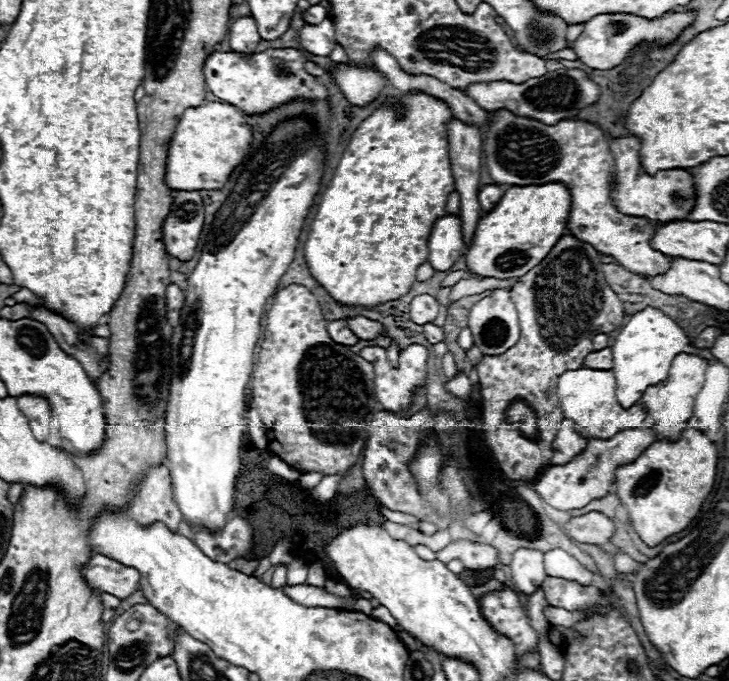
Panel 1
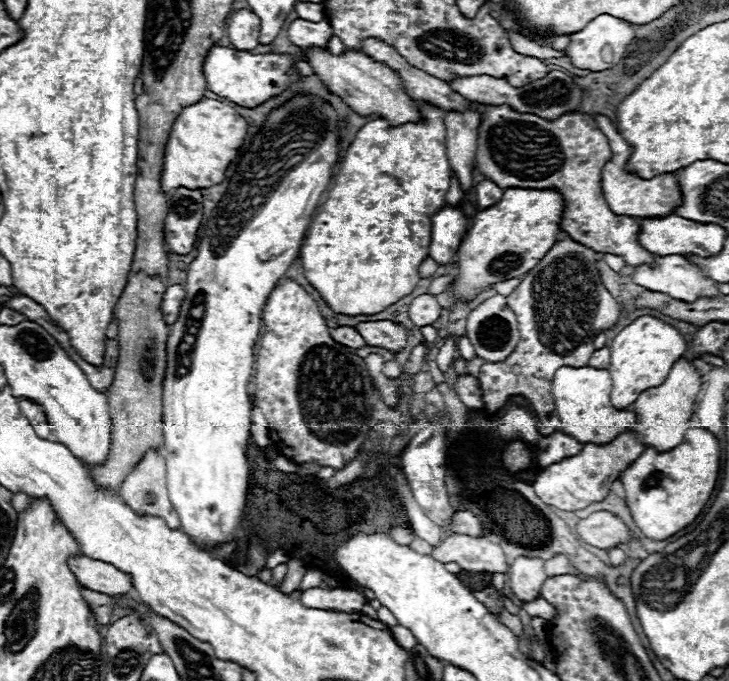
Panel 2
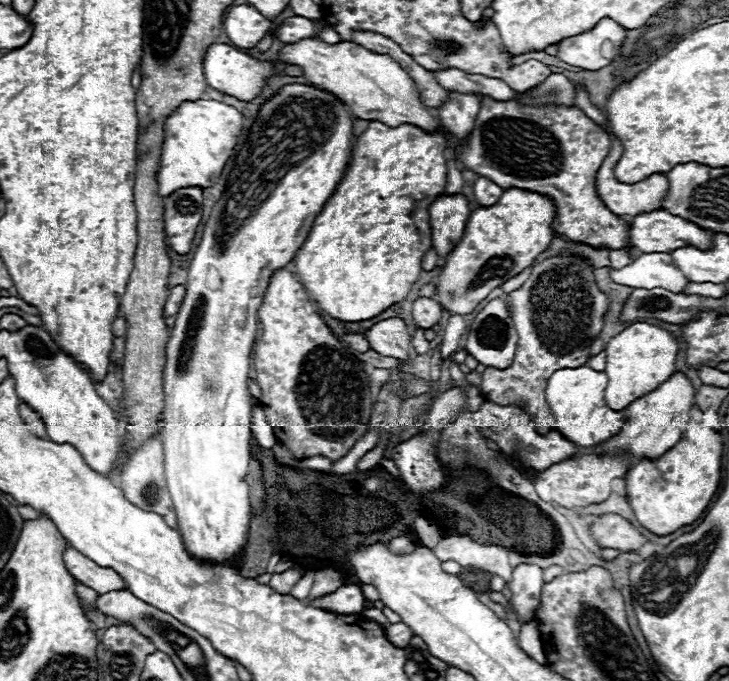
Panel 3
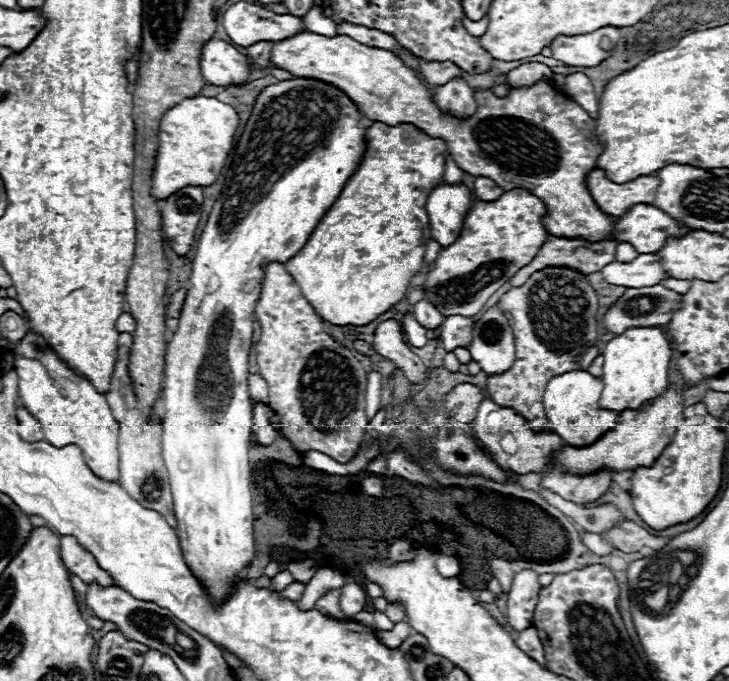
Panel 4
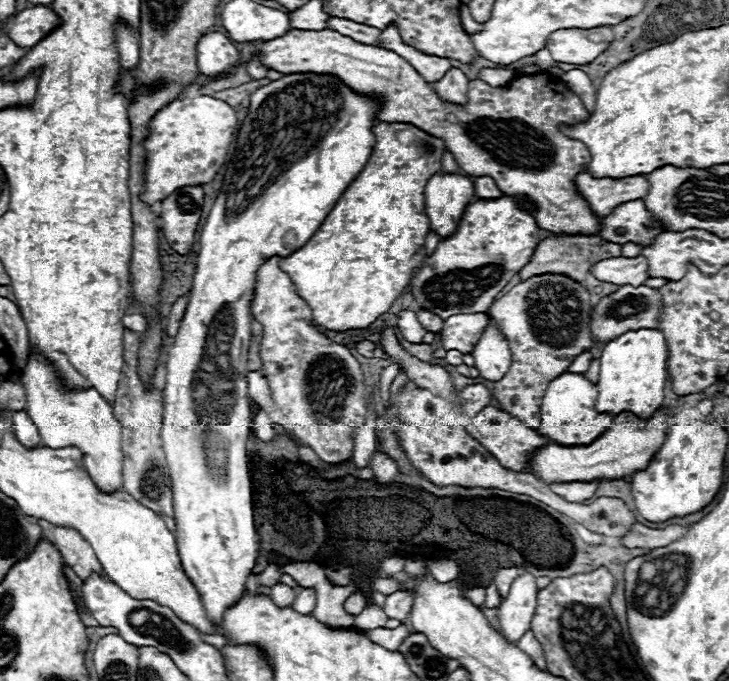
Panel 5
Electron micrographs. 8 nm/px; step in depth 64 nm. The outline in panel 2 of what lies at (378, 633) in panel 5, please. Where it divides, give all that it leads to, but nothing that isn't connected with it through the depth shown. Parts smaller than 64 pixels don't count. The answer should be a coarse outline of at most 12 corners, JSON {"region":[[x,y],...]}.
{"region":[[392,626],[392,638],[404,650],[416,644],[416,638],[404,626]]}

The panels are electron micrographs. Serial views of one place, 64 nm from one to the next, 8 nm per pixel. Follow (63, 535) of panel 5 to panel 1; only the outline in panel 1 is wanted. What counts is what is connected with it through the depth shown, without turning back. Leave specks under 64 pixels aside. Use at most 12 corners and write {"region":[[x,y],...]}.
{"region":[[96,554],[82,568],[90,588],[128,598],[140,574]]}

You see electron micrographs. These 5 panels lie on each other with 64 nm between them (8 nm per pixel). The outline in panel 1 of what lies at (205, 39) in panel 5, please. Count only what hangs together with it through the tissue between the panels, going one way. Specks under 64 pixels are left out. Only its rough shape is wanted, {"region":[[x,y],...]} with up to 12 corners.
{"region":[[294,48],[254,56],[214,50],[214,96],[246,114],[294,98],[326,98]]}

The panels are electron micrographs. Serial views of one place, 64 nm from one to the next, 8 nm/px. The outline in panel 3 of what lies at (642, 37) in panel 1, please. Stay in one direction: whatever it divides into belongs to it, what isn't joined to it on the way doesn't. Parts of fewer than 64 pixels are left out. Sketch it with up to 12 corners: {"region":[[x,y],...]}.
{"region":[[604,18],[560,40],[556,56],[600,70],[618,56],[626,28]]}

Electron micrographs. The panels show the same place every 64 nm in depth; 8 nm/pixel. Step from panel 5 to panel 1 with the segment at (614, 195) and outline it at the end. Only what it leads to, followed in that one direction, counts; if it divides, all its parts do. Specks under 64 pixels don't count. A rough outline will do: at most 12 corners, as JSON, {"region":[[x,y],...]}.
{"region":[[608,138],[616,210],[654,222],[686,220],[694,206],[686,170],[648,176],[640,142]]}

